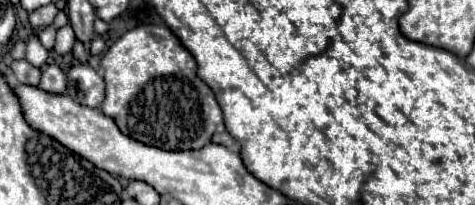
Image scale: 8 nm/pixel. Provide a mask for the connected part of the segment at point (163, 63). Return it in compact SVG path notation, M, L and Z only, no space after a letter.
M148 24L126 32L106 50L100 66L106 80L106 98L100 110L116 122L122 134L130 136L132 140L172 152L200 150L210 142L216 126L222 122L222 110L212 90L196 74L196 60L166 26Z

